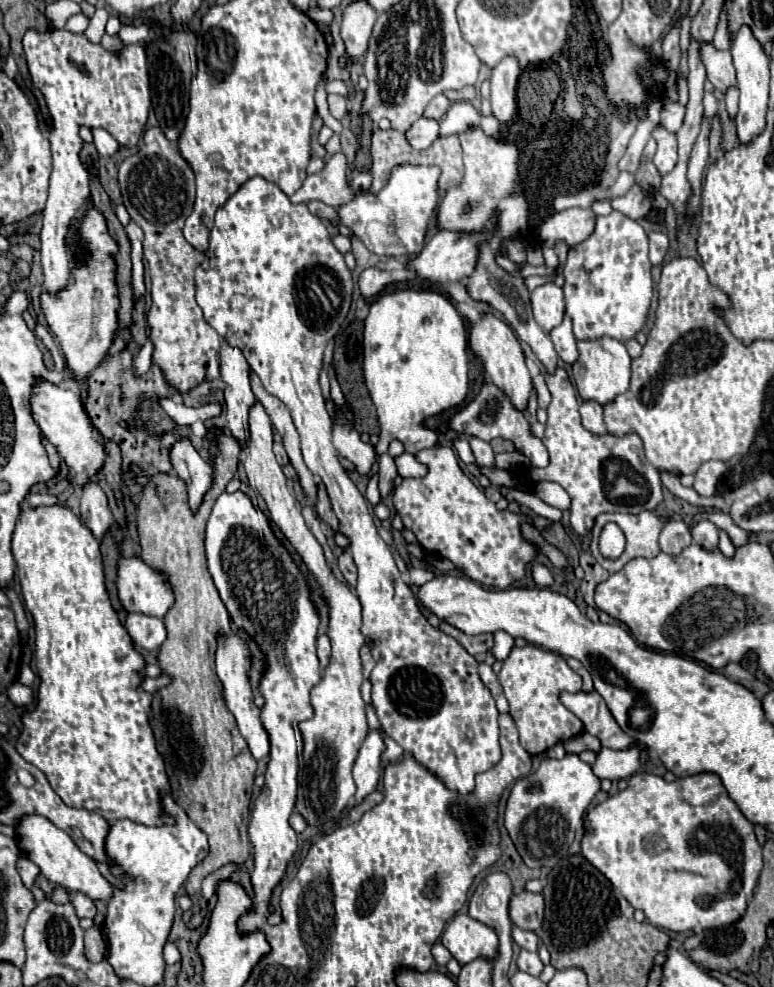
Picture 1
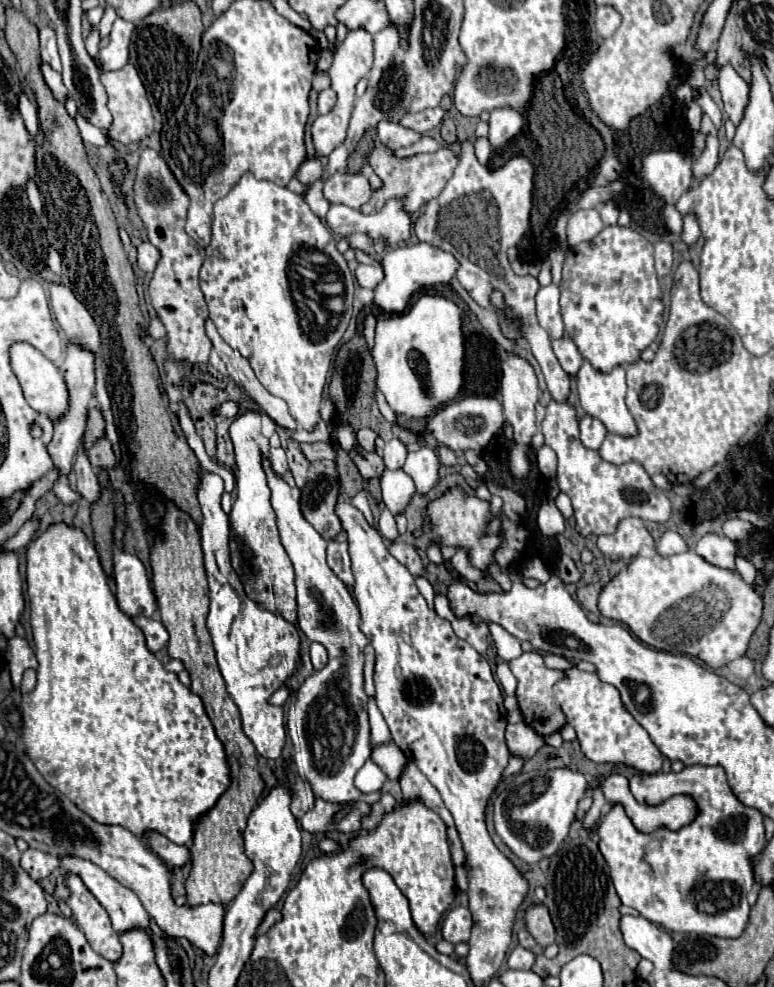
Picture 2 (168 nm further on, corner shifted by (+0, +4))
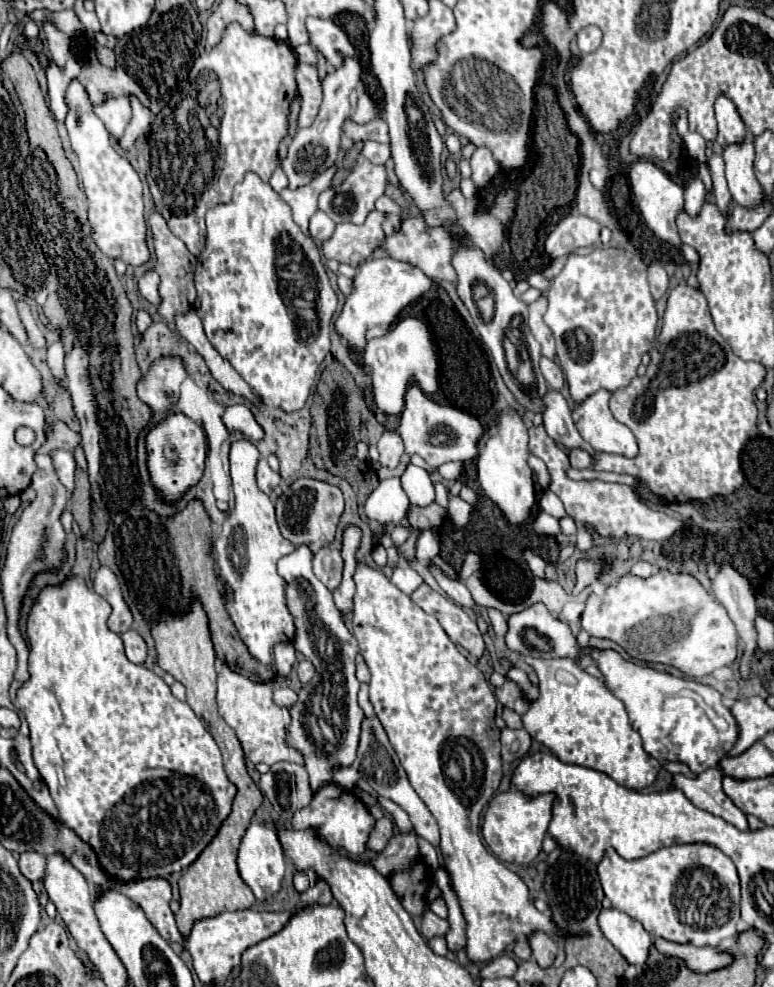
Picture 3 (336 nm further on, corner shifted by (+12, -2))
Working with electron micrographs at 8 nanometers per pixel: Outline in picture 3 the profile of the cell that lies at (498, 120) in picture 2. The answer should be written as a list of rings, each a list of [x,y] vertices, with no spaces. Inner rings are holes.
[[[479,146],[473,152],[473,156],[471,156],[471,170],[473,170],[471,178],[475,180],[475,186],[479,186],[479,188],[485,186],[497,174],[499,164],[497,164],[497,160],[493,158],[493,154],[491,154],[491,150],[487,146]]]

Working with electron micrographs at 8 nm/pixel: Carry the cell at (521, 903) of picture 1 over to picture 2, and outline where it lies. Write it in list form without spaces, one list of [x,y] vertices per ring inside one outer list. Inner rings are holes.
[[[543,904],[529,906],[525,918],[527,918],[527,930],[537,940],[539,946],[547,948],[549,944],[555,942],[555,926],[553,926],[551,916]]]

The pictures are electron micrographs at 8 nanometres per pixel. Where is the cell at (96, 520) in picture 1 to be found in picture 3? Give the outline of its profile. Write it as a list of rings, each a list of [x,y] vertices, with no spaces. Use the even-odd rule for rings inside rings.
[[[55,450],[55,452],[51,452],[51,456],[53,456],[53,464],[55,464],[61,484],[67,488],[67,492],[73,492],[73,488],[75,488],[75,458],[73,458],[73,454],[67,450]]]

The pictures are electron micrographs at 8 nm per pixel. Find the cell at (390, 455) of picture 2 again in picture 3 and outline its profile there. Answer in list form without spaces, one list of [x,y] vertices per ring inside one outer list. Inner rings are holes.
[[[387,430],[387,432],[379,438],[377,448],[379,448],[379,462],[381,462],[381,466],[395,470],[395,468],[399,466],[399,460],[401,460],[401,456],[403,456],[403,452],[405,452],[403,440],[399,438],[399,434]]]

